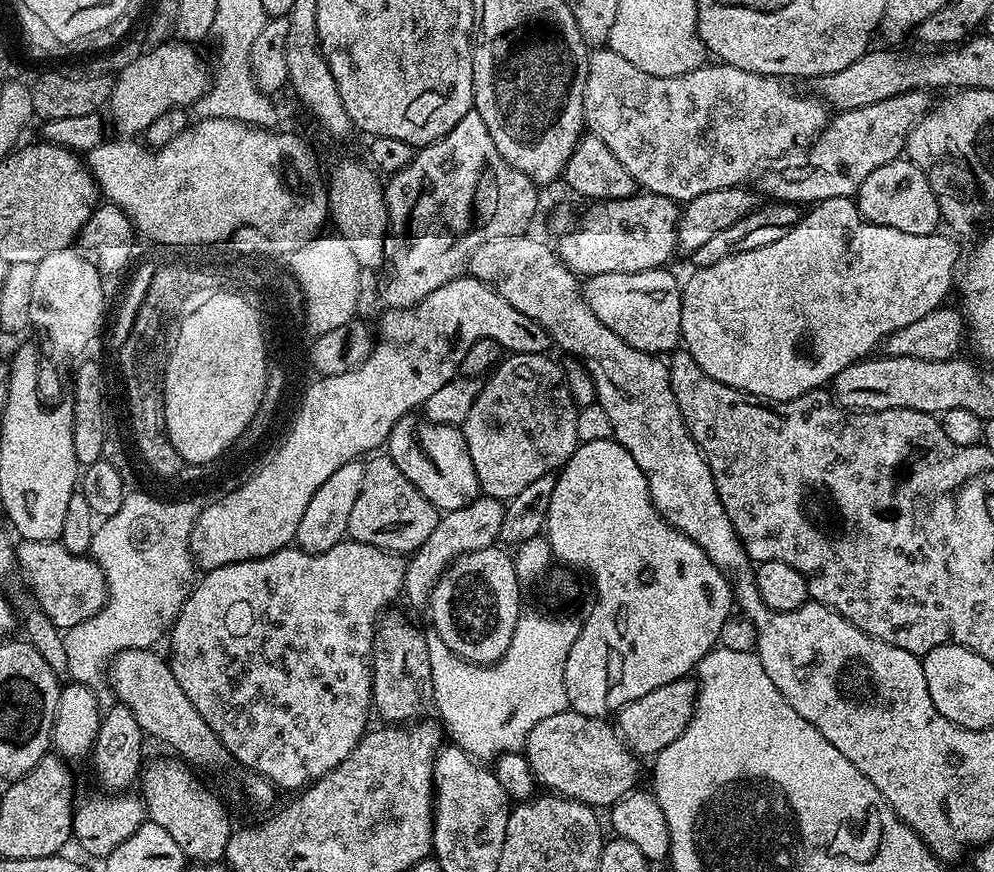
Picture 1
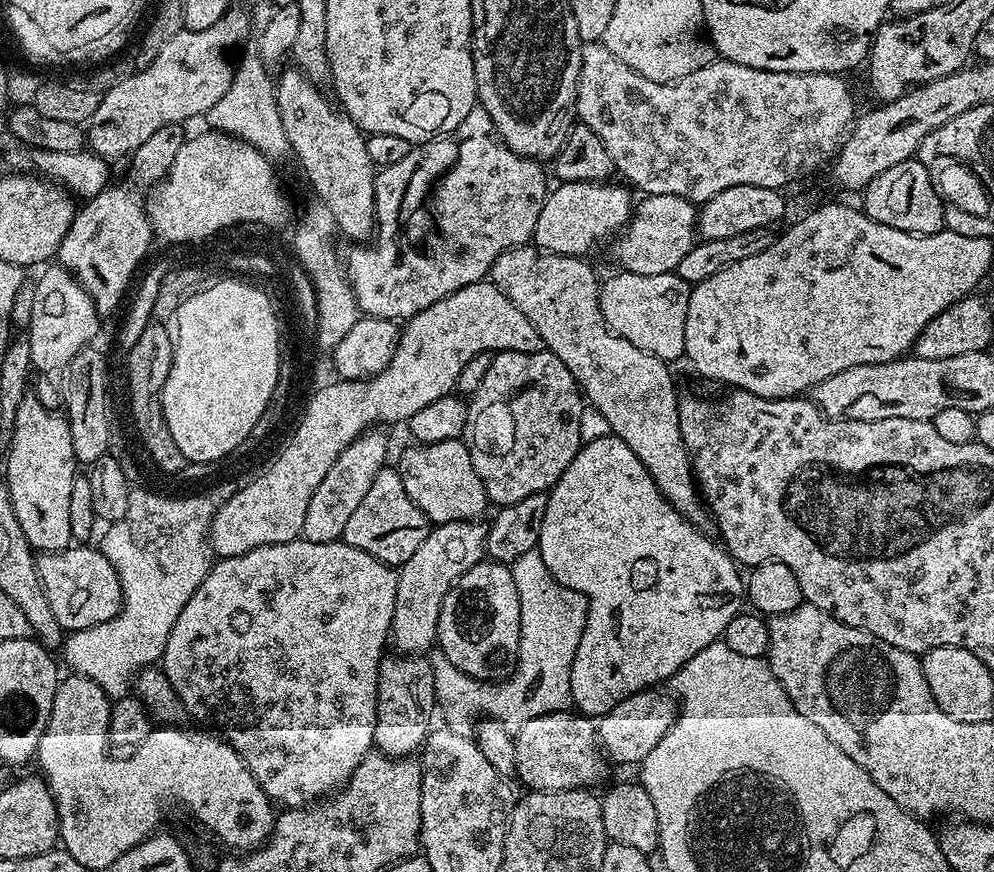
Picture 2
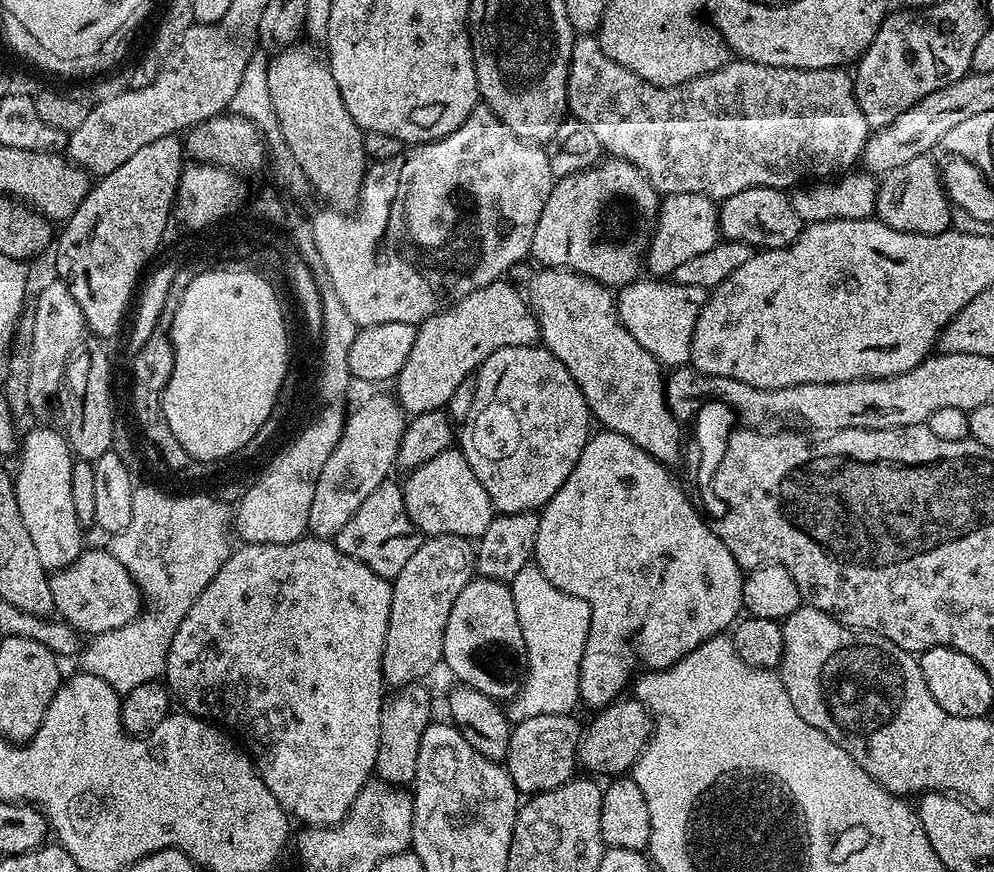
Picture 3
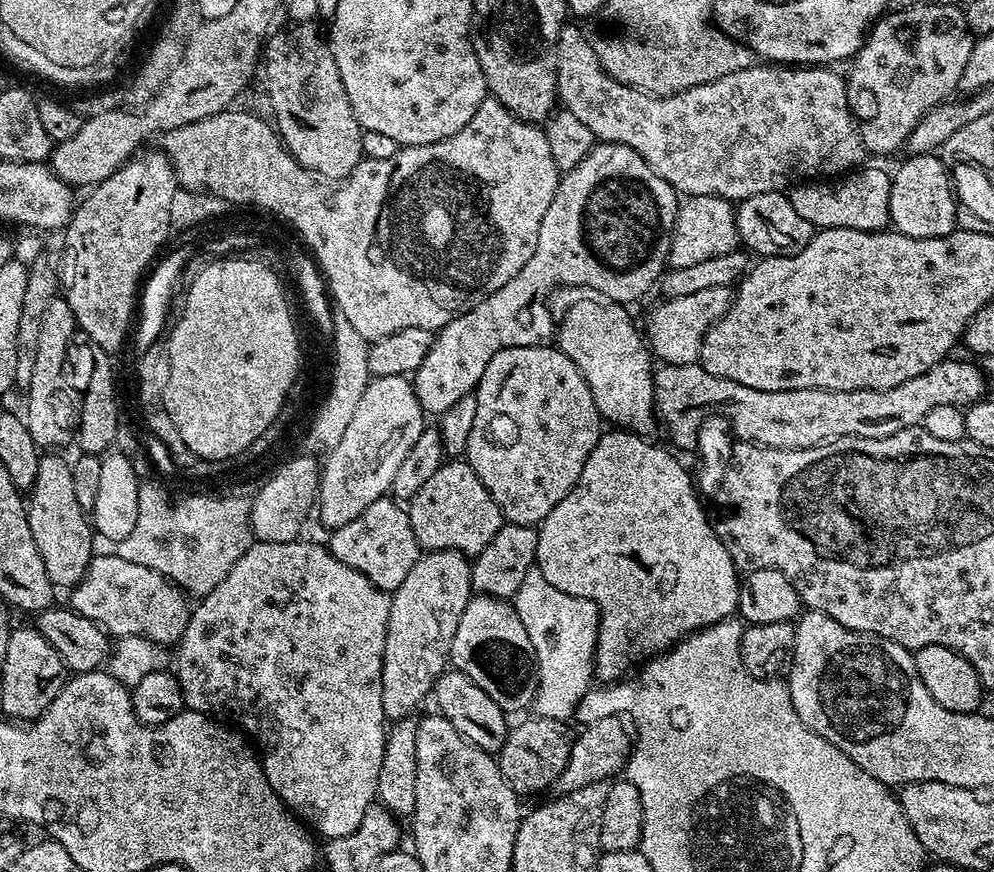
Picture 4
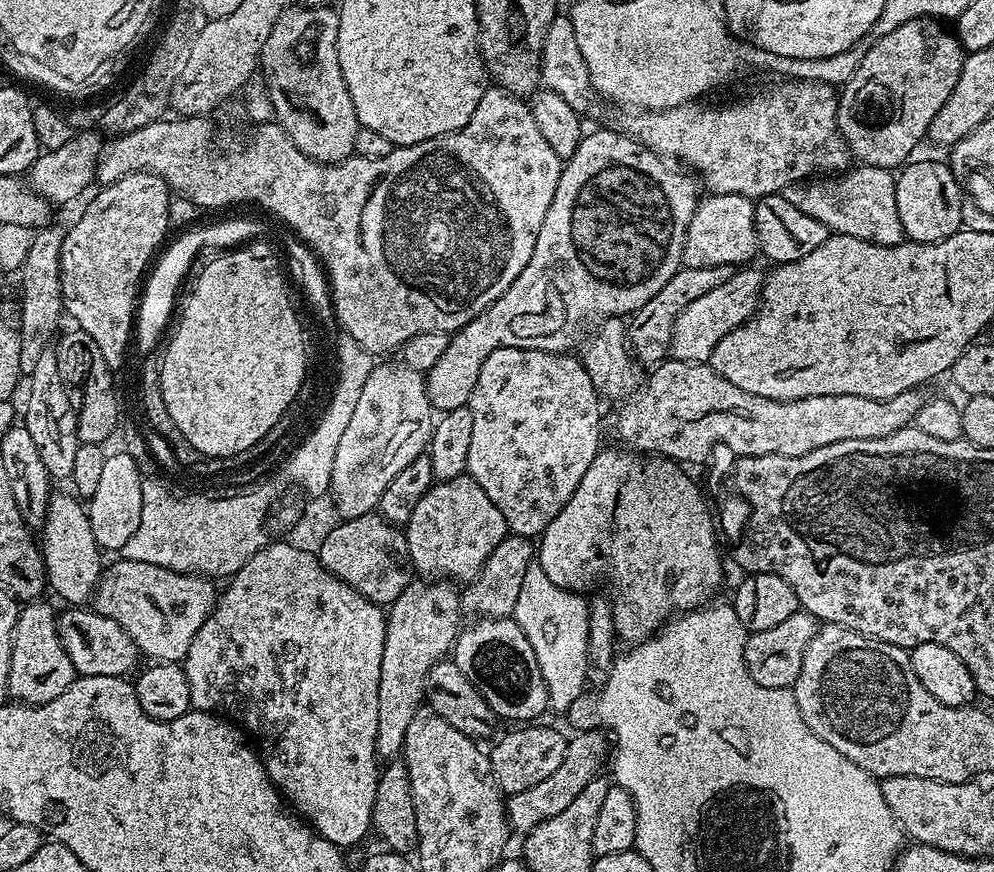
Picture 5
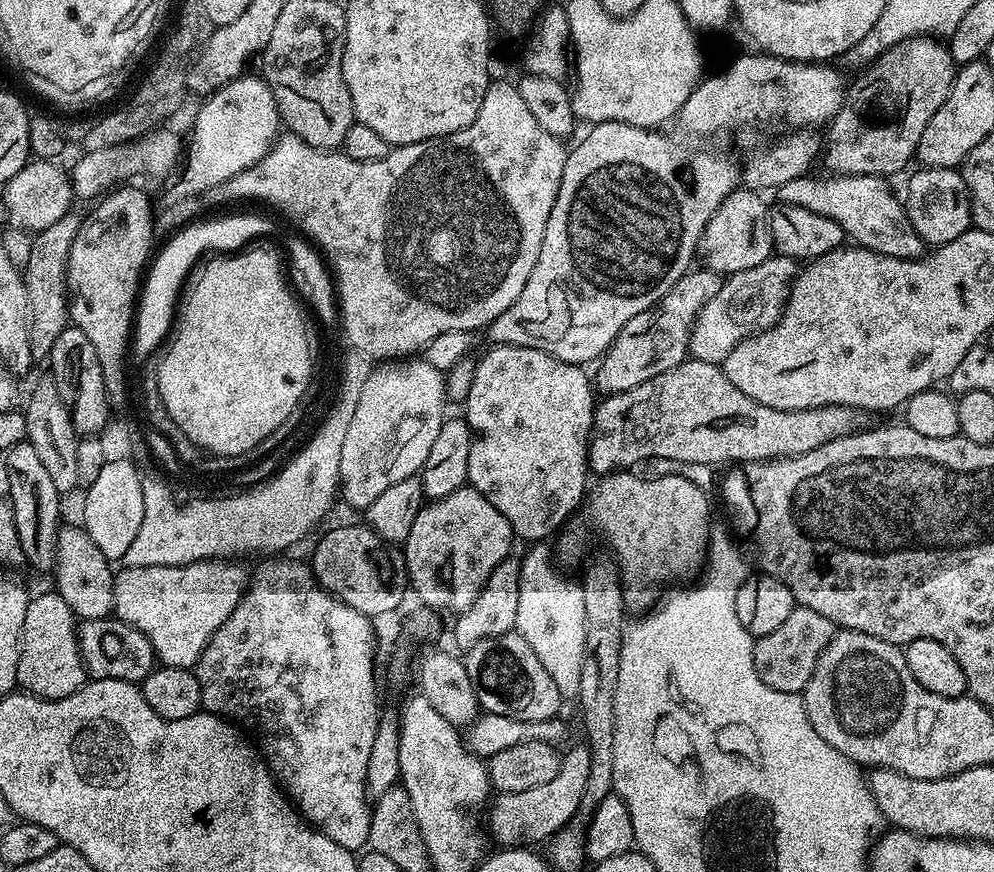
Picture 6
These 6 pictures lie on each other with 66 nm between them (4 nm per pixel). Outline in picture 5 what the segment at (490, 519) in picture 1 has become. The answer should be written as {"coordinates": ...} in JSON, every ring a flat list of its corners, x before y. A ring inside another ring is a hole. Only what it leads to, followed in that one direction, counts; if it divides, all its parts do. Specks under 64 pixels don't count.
{"coordinates":[[440,578,437,584,409,583,402,594,386,612,386,642,382,650,382,670,380,671,380,689,378,690,378,734,376,735,376,755,381,761,391,762,403,753,406,730,414,714,425,703,426,678,434,665,439,664,453,651,456,638,462,631,460,616,460,592,455,583]]}

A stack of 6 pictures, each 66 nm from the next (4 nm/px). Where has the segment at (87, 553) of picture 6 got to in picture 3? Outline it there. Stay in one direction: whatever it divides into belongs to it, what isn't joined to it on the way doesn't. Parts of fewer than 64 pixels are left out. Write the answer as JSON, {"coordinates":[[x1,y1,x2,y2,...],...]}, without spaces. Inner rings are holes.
{"coordinates":[[52,428,30,429,28,437,25,440,23,437,18,448,20,469,14,472,18,514,22,518,22,526,26,526,26,534,30,534,30,542,34,542,34,550,38,550,38,562,49,570,70,566,85,547,85,533,78,522,78,514,74,514,70,495,73,459,67,435]]}

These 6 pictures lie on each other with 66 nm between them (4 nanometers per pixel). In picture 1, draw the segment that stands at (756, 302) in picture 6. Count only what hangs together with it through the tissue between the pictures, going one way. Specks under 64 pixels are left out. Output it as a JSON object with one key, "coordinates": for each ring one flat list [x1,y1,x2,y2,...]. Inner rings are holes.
{"coordinates":[[663,267,654,270,642,270,634,274,598,274,597,276,589,276,582,284,584,300,590,306,590,310,594,310,598,322,602,322,602,326,614,330,614,334,618,334,618,338,622,338,622,342,626,342,643,352,653,354,671,353,681,343,682,298,680,294,682,284,679,279,676,281,674,273,668,271,667,267]]}

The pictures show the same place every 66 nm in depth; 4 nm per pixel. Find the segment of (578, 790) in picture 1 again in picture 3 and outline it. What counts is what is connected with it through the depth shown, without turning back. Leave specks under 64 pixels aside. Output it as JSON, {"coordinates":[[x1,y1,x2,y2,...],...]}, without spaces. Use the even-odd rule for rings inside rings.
{"coordinates":[[538,714,519,721,513,727,508,743,506,767,517,792,549,792,573,779,575,772,572,771,577,771,578,768,578,749,582,735,582,724,574,717,572,714]]}

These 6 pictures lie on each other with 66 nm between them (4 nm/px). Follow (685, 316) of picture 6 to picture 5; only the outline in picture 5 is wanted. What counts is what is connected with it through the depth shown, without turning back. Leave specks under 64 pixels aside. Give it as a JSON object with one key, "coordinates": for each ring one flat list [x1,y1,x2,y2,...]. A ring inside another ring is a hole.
{"coordinates":[[681,266,674,274,674,278,670,278,670,282,666,282,666,286,662,286,662,290,658,290,658,294,654,294,654,298,650,298,650,302,646,302,646,306,631,313,626,331,628,346,637,361,644,366,655,366,669,359,672,331,678,314,682,310,686,310,686,306,690,306,690,302,694,302,694,298,702,298,702,294,710,294,710,290,718,290,718,286,722,286,722,282,730,282,733,271,733,266,702,266,701,268]]}

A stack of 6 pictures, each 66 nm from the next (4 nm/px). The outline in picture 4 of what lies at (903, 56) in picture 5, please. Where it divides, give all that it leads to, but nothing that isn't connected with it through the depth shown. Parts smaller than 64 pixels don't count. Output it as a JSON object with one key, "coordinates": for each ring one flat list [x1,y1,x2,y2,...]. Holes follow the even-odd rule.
{"coordinates":[[916,2,909,7,897,7,873,23,868,35,864,37,863,46,857,50,850,61,852,69,846,72,849,110,852,113,853,120,858,125,861,142,869,153,877,152,878,155,884,156,887,152,896,152,899,148,903,149,908,143,908,135,914,130,914,126,918,126,922,117,931,108,945,103,959,89,962,70,966,70,966,61,970,59,973,39,974,33,968,27,965,9,963,7,955,8,952,4,917,4]]}

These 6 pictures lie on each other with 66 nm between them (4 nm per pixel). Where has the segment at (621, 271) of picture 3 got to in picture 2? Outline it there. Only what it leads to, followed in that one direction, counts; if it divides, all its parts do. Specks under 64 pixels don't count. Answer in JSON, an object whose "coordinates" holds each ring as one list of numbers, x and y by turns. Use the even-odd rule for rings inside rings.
{"coordinates":[[557,183,544,200,542,214,538,214,538,222,534,226,535,247,559,256,584,258,599,244,607,245,631,220,634,211,633,193,623,183,612,183]]}

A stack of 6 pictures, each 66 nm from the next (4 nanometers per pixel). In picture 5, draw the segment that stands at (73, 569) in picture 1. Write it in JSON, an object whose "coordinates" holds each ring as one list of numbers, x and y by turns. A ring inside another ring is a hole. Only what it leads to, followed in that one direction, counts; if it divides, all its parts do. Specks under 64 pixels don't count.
{"coordinates":[[117,559,117,564,112,564,100,573,100,580,96,584,94,593,94,611,106,618,114,618,126,634,136,643,137,649,144,652,152,662,165,664,180,664,186,658,186,650,190,650,190,642,194,642,194,634,206,622,206,618,216,607,218,588,215,588,211,579,199,574,175,572,150,562,134,562,133,560]]}

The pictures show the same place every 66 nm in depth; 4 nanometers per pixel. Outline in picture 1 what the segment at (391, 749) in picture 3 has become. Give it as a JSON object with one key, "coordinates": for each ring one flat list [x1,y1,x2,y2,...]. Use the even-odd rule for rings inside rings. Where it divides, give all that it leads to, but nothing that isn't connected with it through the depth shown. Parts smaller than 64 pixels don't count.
{"coordinates":[[385,611,372,643,372,702,384,722,416,722,433,707,426,638,400,612]]}

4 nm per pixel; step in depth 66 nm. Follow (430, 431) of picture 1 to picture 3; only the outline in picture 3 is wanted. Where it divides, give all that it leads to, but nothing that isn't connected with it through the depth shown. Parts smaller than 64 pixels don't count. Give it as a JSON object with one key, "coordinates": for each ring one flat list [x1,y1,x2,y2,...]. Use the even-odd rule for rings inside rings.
{"coordinates":[[453,446,438,454,438,458,430,458,430,462,422,462,413,472,407,473,403,481,404,501,413,525,425,537,454,534,479,538,490,526,494,509,486,490,482,490,482,482,478,482,474,470,470,470,470,462,466,462,459,447]]}

